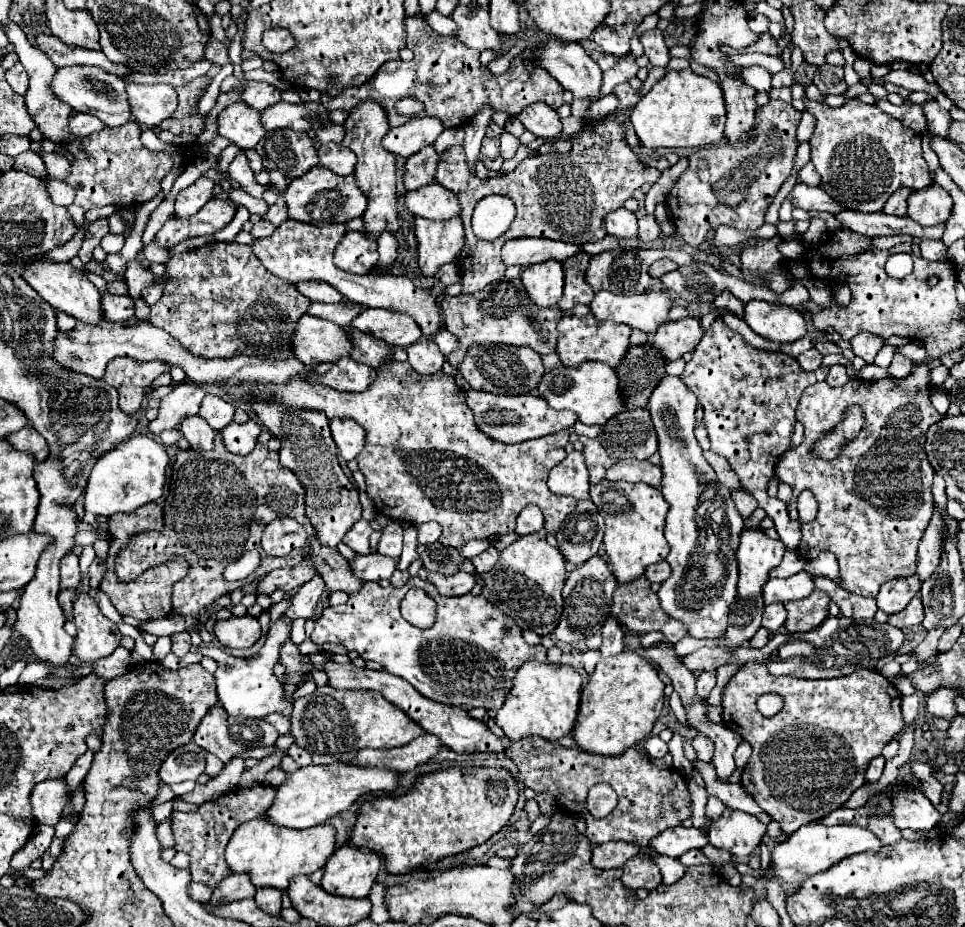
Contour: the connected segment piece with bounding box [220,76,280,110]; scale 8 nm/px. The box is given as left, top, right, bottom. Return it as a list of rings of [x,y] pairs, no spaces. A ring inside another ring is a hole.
[[[228,76],[224,82],[222,82],[222,88],[220,92],[230,92],[230,90],[240,90],[240,98],[256,108],[256,110],[264,110],[272,104],[276,104],[280,100],[280,92],[268,84],[268,82],[248,82],[248,80],[238,80],[234,76]]]

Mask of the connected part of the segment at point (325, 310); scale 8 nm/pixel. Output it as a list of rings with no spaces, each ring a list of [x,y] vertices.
[[[342,300],[338,302],[338,306],[334,304],[320,304],[320,302],[312,302],[308,308],[308,314],[336,322],[338,326],[350,326],[350,322],[362,312],[360,304],[354,304],[350,300]]]

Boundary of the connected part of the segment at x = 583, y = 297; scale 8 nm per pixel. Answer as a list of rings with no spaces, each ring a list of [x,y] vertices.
[[[580,252],[562,262],[564,266],[564,296],[560,300],[562,310],[570,310],[574,304],[590,304],[594,298],[594,290],[590,290],[586,282],[586,266],[590,262],[590,254]]]

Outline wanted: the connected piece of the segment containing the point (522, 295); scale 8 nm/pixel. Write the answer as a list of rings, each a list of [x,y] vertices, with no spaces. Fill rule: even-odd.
[[[520,278],[514,280],[500,280],[486,286],[486,290],[474,294],[458,294],[458,296],[444,296],[440,302],[444,328],[450,330],[458,340],[460,346],[448,356],[448,362],[458,366],[472,344],[512,344],[512,346],[530,346],[538,354],[550,354],[556,348],[558,330],[556,322],[562,316],[560,310],[552,308],[536,308]]]

